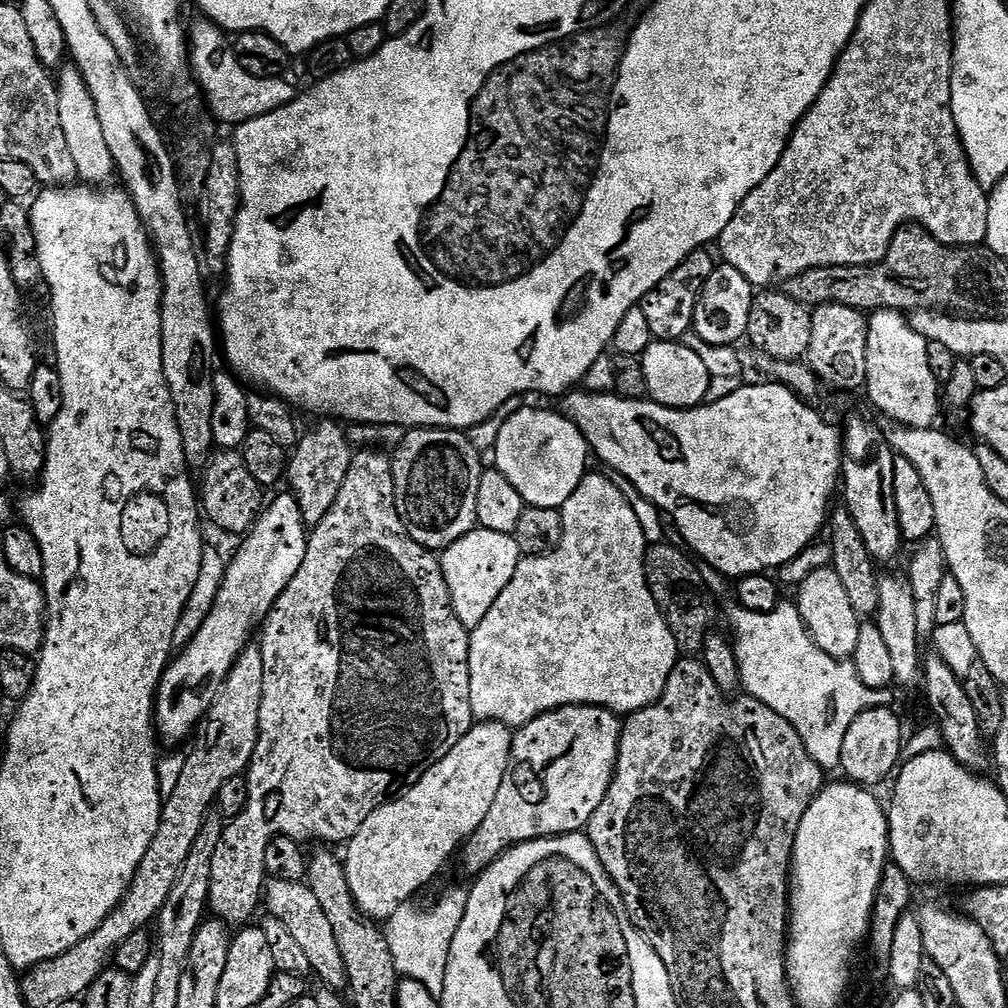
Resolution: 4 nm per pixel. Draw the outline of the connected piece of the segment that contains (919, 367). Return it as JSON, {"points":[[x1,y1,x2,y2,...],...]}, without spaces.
{"points":[[887,308,868,316,868,382,866,393,897,425,905,428,931,428,937,423,942,408,942,386,930,368,929,341,912,325,903,312]]}

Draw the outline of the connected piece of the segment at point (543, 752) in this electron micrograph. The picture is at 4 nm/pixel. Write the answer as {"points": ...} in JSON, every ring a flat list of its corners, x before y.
{"points":[[571,704,542,714,519,729,512,739,511,763,498,790,497,800,482,819,482,824,462,845,465,870,471,874,484,872,515,844,587,829,594,810,602,806,602,800,612,786,612,777,616,775,621,727,621,717,609,708,600,708,597,704]]}

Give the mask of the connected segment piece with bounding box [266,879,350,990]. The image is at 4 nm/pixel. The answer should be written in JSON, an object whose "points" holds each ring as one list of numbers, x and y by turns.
{"points":[[273,879,266,888,266,908,267,904,272,911,271,915,281,920,286,930,290,930,292,937,302,945,302,950,306,950,312,972,320,975,320,982,330,989,347,989,350,983,342,950,338,948,338,938,334,936,334,926,330,924,330,918,326,916,326,910,322,910,322,902,314,898,314,890,299,880]]}

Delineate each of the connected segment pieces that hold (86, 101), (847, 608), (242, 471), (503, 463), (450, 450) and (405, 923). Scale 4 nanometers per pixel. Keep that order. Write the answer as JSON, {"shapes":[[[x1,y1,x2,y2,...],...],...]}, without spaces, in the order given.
{"shapes":[[[76,66,67,68,58,76,58,116,62,118,62,130,66,130,66,144,70,158,74,158,77,177,87,185,96,186,101,183,99,180,114,176,116,160,110,154,110,146,106,146,106,134,102,134,102,122,98,122,98,110,84,73]],[[830,566,816,569,797,587,796,592,799,614,819,648,836,659,851,659,857,650,862,620,854,610,846,593,846,586,843,585,842,578,839,578,836,570]],[[240,450,213,451,209,461,202,469,204,481,198,484,198,500,202,505,203,515,212,524,217,524,224,532,251,532,265,503,265,489,250,474,246,467,244,453]],[[520,408,510,413,496,432,494,466,506,474,506,482,522,494,525,505,530,508,563,509,589,471,588,456,590,460,582,430,560,410]],[[414,428,394,449,392,473,396,479,396,494,402,498,402,512,414,537,423,548,443,550,458,538,477,527,478,482,482,465,480,452,467,440,465,433,451,428]],[[467,887,448,888,433,904,406,903,386,920,390,954,394,954,394,966,401,977,422,982,422,986,431,992,443,993,450,946,454,934,458,934,458,926,462,926,468,894]]]}

